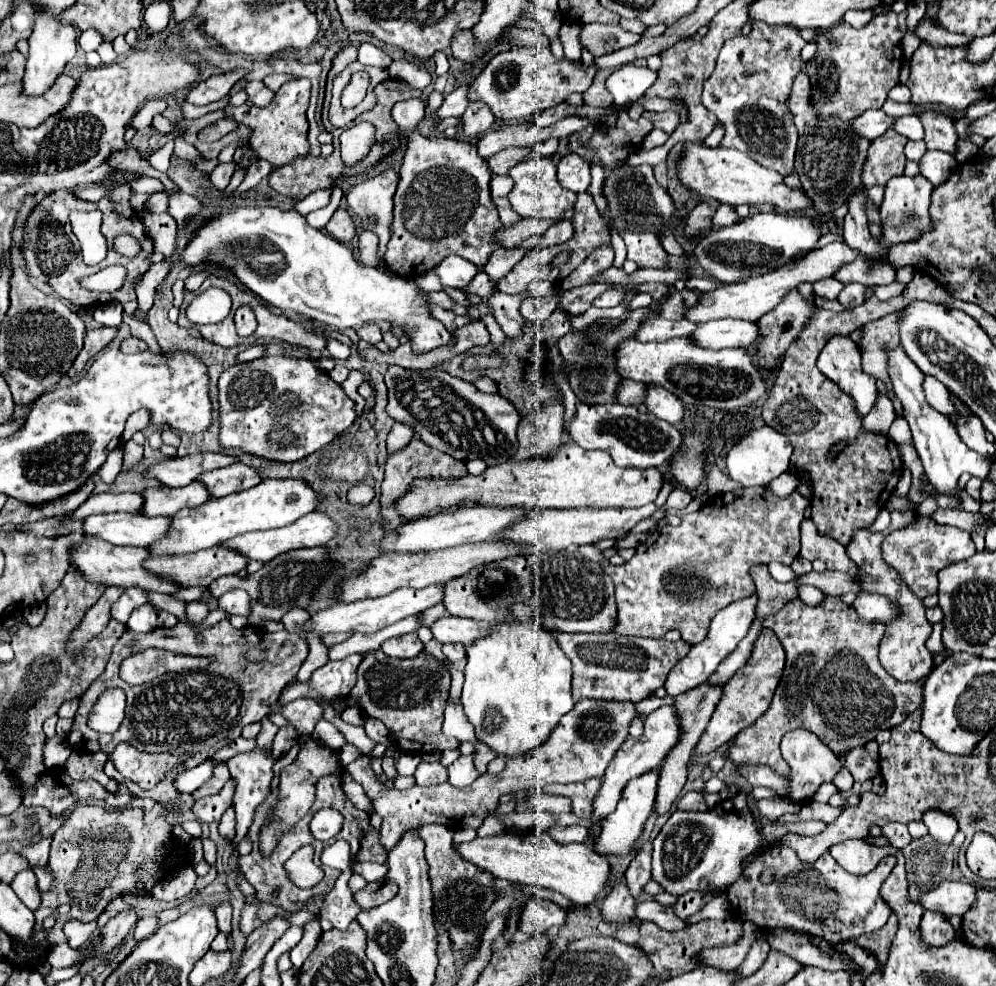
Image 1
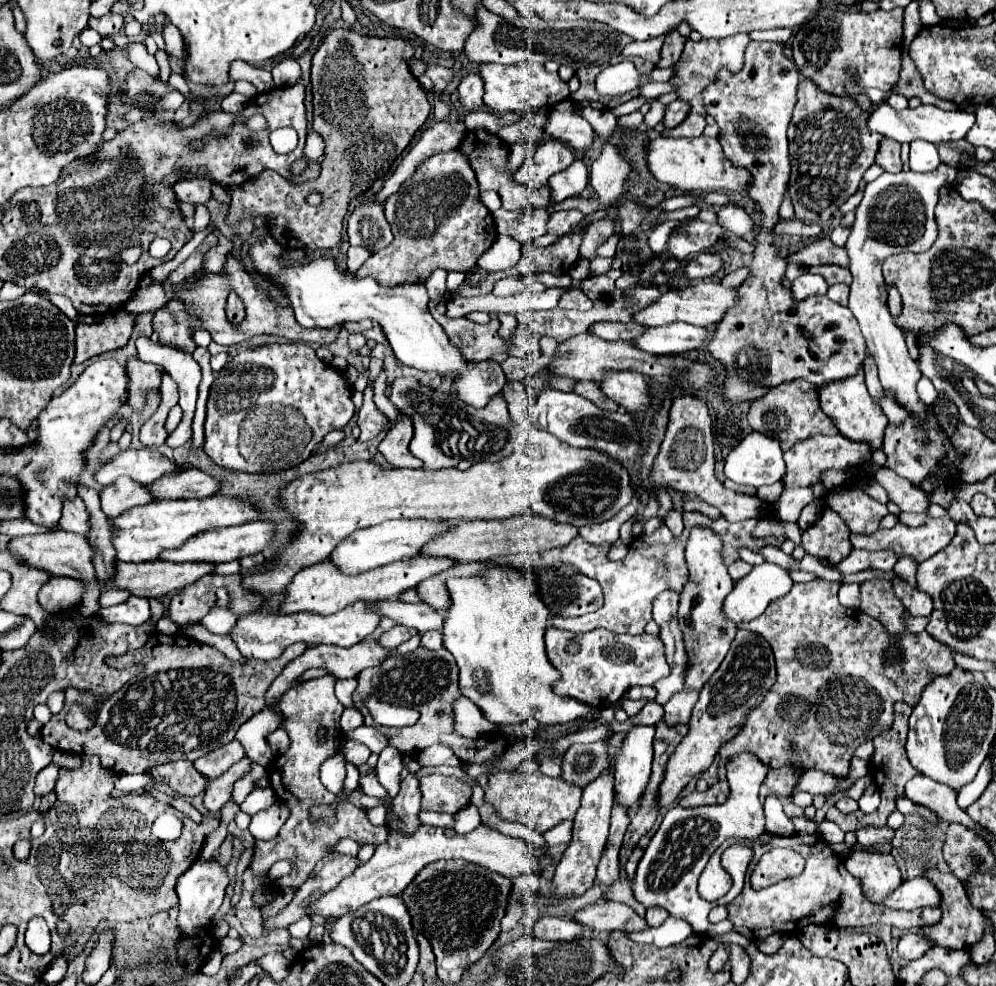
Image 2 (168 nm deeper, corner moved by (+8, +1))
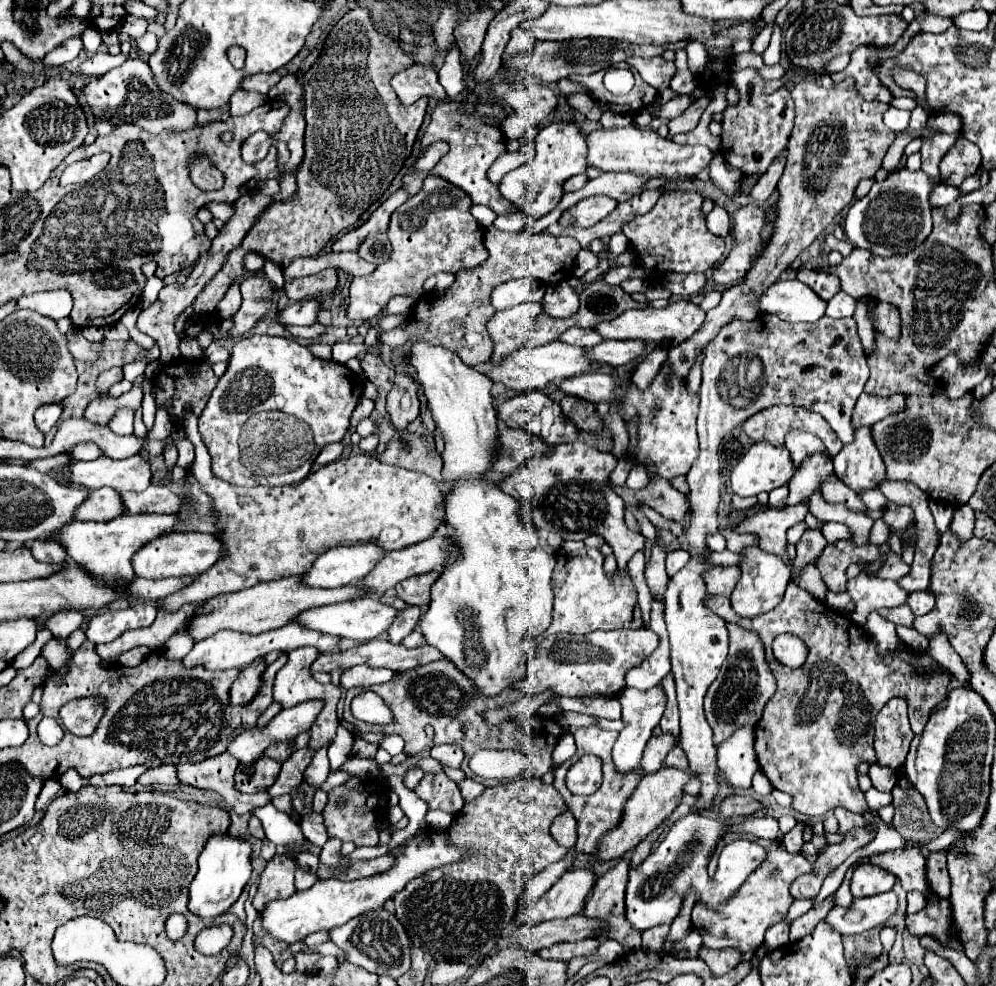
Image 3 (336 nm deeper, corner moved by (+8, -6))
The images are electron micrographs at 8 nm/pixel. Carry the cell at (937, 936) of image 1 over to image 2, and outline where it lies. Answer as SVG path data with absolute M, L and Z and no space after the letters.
M907 932L897 944L899 956L907 962L921 958L929 948L931 948L931 942L927 942L927 938L923 938L921 934L911 934L911 932Z

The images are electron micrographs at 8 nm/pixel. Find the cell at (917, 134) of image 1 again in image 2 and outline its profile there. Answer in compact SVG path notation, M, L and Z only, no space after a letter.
M915 140L911 142L911 154L909 154L909 168L913 172L931 172L939 166L939 154L937 146L931 142Z

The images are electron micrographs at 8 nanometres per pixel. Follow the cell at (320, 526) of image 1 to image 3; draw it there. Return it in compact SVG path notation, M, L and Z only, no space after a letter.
M177 531L157 537L155 541L147 543L141 551L137 551L133 557L133 569L135 569L135 577L145 577L145 579L161 579L169 575L199 575L207 571L211 565L215 565L217 561L221 561L223 557L225 557L225 549L217 535Z

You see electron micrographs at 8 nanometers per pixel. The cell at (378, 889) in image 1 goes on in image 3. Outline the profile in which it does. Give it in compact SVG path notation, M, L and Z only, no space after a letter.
M433 829L417 831L415 837L399 843L389 853L395 857L395 863L391 865L391 869L377 873L375 877L343 881L343 883L335 881L335 879L317 881L307 891L299 891L287 899L277 899L277 901L267 903L267 907L263 911L263 927L279 941L285 941L285 943L301 941L309 933L331 929L335 925L343 925L357 915L363 915L367 911L383 907L389 899L395 897L395 893L399 893L415 877L419 877L431 869L463 861L473 855L473 851L451 843L449 837L445 835L445 831L433 831Z

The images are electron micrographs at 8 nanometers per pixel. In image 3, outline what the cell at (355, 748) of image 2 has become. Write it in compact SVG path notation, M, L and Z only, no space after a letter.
M357 739L353 743L353 749L351 749L351 755L353 757L361 757L361 759L373 759L375 753L377 753L377 745L361 741L361 739Z

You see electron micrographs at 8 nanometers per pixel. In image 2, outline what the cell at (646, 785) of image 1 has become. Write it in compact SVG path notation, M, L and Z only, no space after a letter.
M633 726L621 742L621 750L615 754L615 790L617 800L627 808L641 800L653 760L653 736L655 726Z

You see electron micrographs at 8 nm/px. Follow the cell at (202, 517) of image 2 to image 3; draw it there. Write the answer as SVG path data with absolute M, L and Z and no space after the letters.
M141 513L141 515L119 515L113 521L107 523L91 523L91 521L73 521L65 525L61 531L53 533L55 539L63 543L69 557L85 567L93 577L103 581L113 581L117 577L131 581L133 569L131 569L131 557L135 551L139 551L147 541L153 541L155 537L161 537L163 533L175 531L179 525L179 515L157 515L157 513Z

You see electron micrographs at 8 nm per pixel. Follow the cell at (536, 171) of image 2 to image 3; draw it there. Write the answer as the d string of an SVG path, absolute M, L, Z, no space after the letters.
M559 121L559 123L547 125L535 137L535 147L537 147L535 159L507 173L499 183L499 191L507 201L517 205L521 211L539 219L551 209L555 209L555 205L563 197L563 183L573 175L585 173L589 165L587 165L585 137L581 135L579 127L571 121Z

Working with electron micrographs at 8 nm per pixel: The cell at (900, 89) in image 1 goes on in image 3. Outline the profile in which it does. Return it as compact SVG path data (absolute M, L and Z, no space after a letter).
M895 107L887 109L887 113L885 113L885 125L891 131L899 133L899 131L903 131L907 127L907 123L909 123L909 111L901 111L901 109L895 109Z

